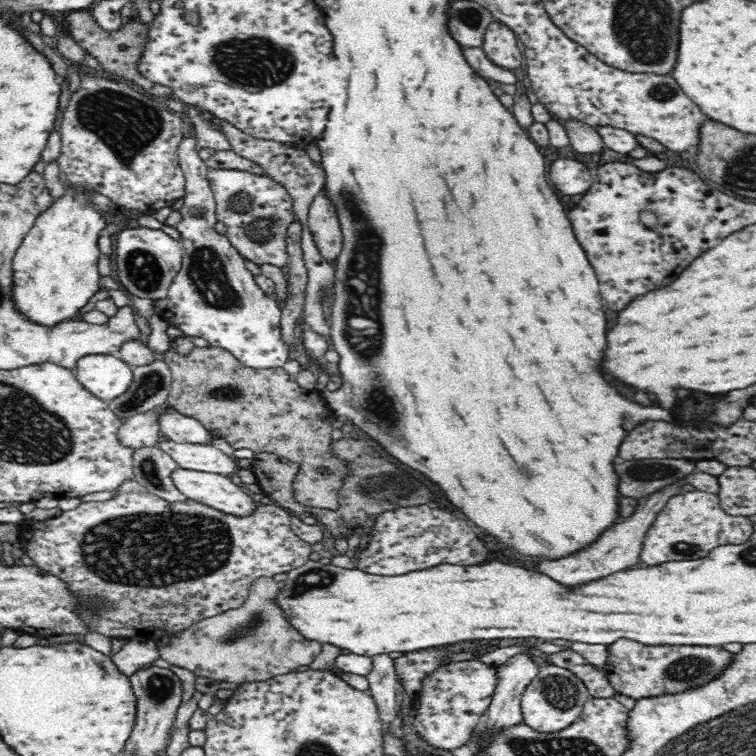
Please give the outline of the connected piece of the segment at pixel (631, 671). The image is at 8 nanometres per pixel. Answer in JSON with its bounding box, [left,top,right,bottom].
[604,640,734,700]

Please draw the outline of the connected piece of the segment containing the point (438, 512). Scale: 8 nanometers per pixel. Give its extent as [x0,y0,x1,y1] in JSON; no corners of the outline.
[356,504,488,576]

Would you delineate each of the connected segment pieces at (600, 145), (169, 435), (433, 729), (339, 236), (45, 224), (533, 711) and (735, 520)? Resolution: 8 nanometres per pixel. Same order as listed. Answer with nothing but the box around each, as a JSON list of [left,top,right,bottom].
[[563,120,605,159],[158,410,214,445],[414,659,498,752],[307,188,343,264],[12,184,107,326],[521,660,591,733],[642,489,754,566]]

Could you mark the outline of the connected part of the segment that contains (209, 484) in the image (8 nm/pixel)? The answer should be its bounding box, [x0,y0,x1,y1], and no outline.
[171,467,258,517]

